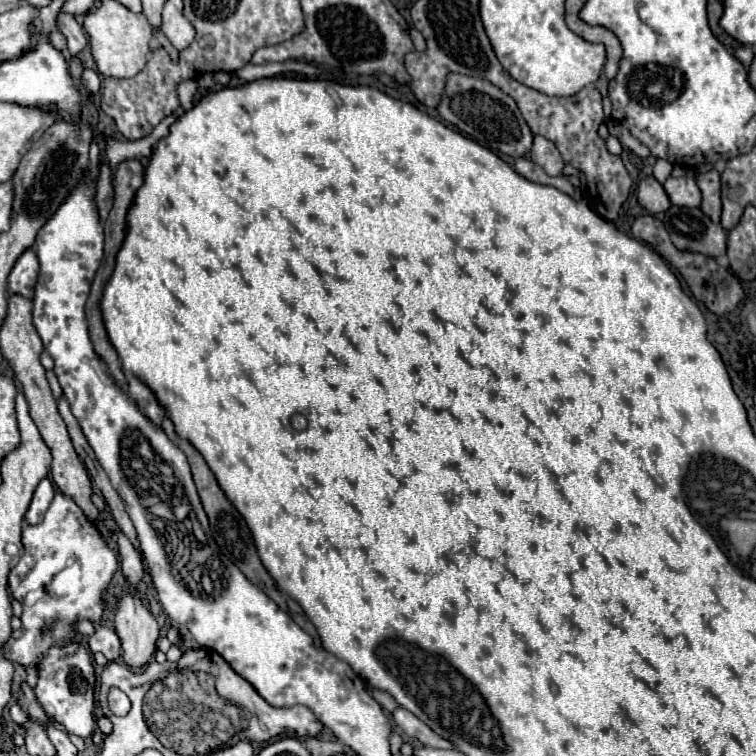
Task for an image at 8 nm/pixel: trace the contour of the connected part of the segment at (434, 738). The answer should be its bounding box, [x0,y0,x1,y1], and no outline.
[394,707,456,749]

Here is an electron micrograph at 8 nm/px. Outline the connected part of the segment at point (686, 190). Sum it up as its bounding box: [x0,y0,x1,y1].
[664,177,700,207]

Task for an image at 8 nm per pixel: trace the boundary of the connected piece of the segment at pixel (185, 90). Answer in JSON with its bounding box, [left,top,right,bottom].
[178,79,196,109]

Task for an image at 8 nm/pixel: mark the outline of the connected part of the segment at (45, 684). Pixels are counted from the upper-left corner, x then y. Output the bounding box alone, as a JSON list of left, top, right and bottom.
[36,643,96,739]

